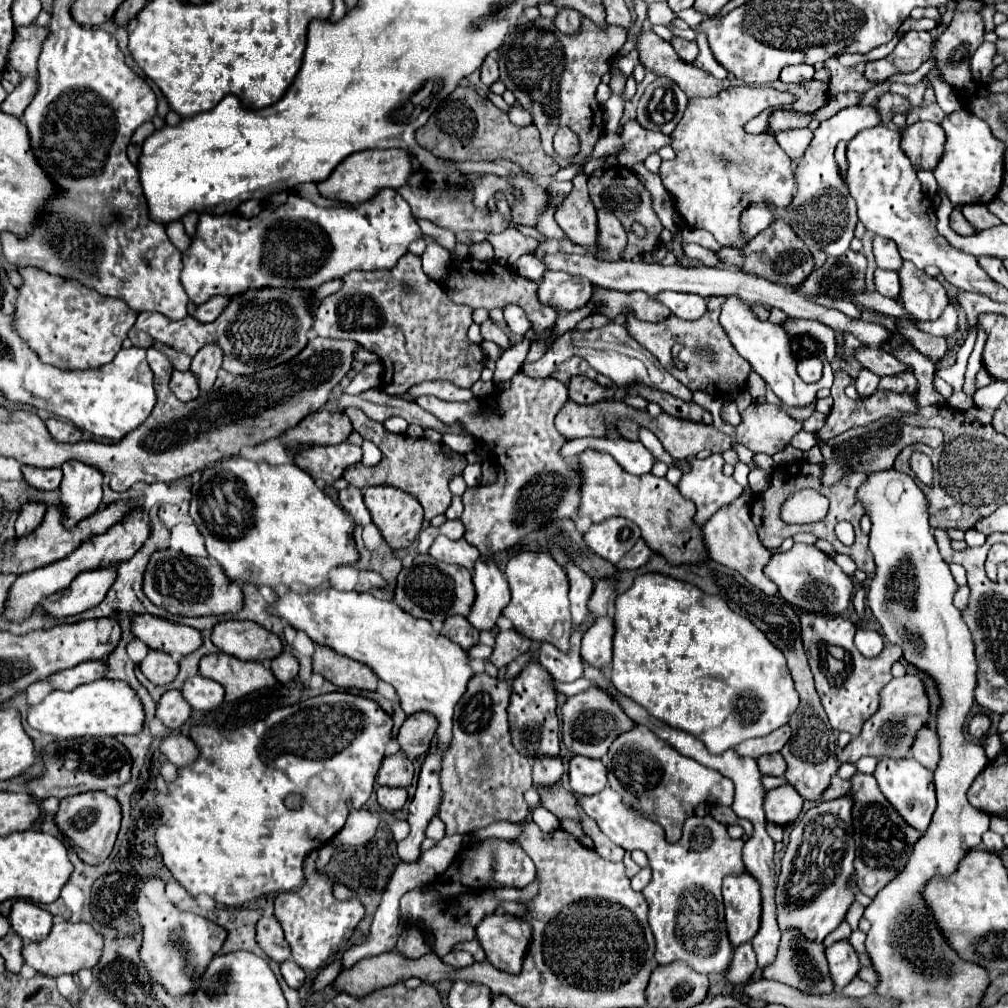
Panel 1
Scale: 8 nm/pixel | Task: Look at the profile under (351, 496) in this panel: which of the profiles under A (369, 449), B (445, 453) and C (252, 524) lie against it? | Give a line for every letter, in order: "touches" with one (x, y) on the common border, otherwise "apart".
A: apart
B: touches (355, 486)
C: touches (347, 513)

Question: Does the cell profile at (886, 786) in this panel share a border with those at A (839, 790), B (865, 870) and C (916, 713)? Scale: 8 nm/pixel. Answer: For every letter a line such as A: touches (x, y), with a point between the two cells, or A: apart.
A: apart
B: touches (894, 807)
C: touches (893, 757)

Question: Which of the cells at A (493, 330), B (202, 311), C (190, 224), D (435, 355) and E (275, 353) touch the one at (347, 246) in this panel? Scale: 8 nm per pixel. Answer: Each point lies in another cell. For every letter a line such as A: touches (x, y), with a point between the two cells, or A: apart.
A: apart
B: touches (215, 295)
C: touches (196, 226)
D: touches (376, 269)
E: touches (274, 287)

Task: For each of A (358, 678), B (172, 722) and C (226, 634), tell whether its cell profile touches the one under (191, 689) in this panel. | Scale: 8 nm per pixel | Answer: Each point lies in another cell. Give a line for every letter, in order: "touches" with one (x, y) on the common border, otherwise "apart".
A: apart
B: touches (185, 700)
C: apart

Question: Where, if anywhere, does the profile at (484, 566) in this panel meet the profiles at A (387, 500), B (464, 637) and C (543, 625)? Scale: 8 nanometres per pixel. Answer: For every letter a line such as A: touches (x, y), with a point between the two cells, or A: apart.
A: apart
B: touches (472, 624)
C: touches (510, 592)

